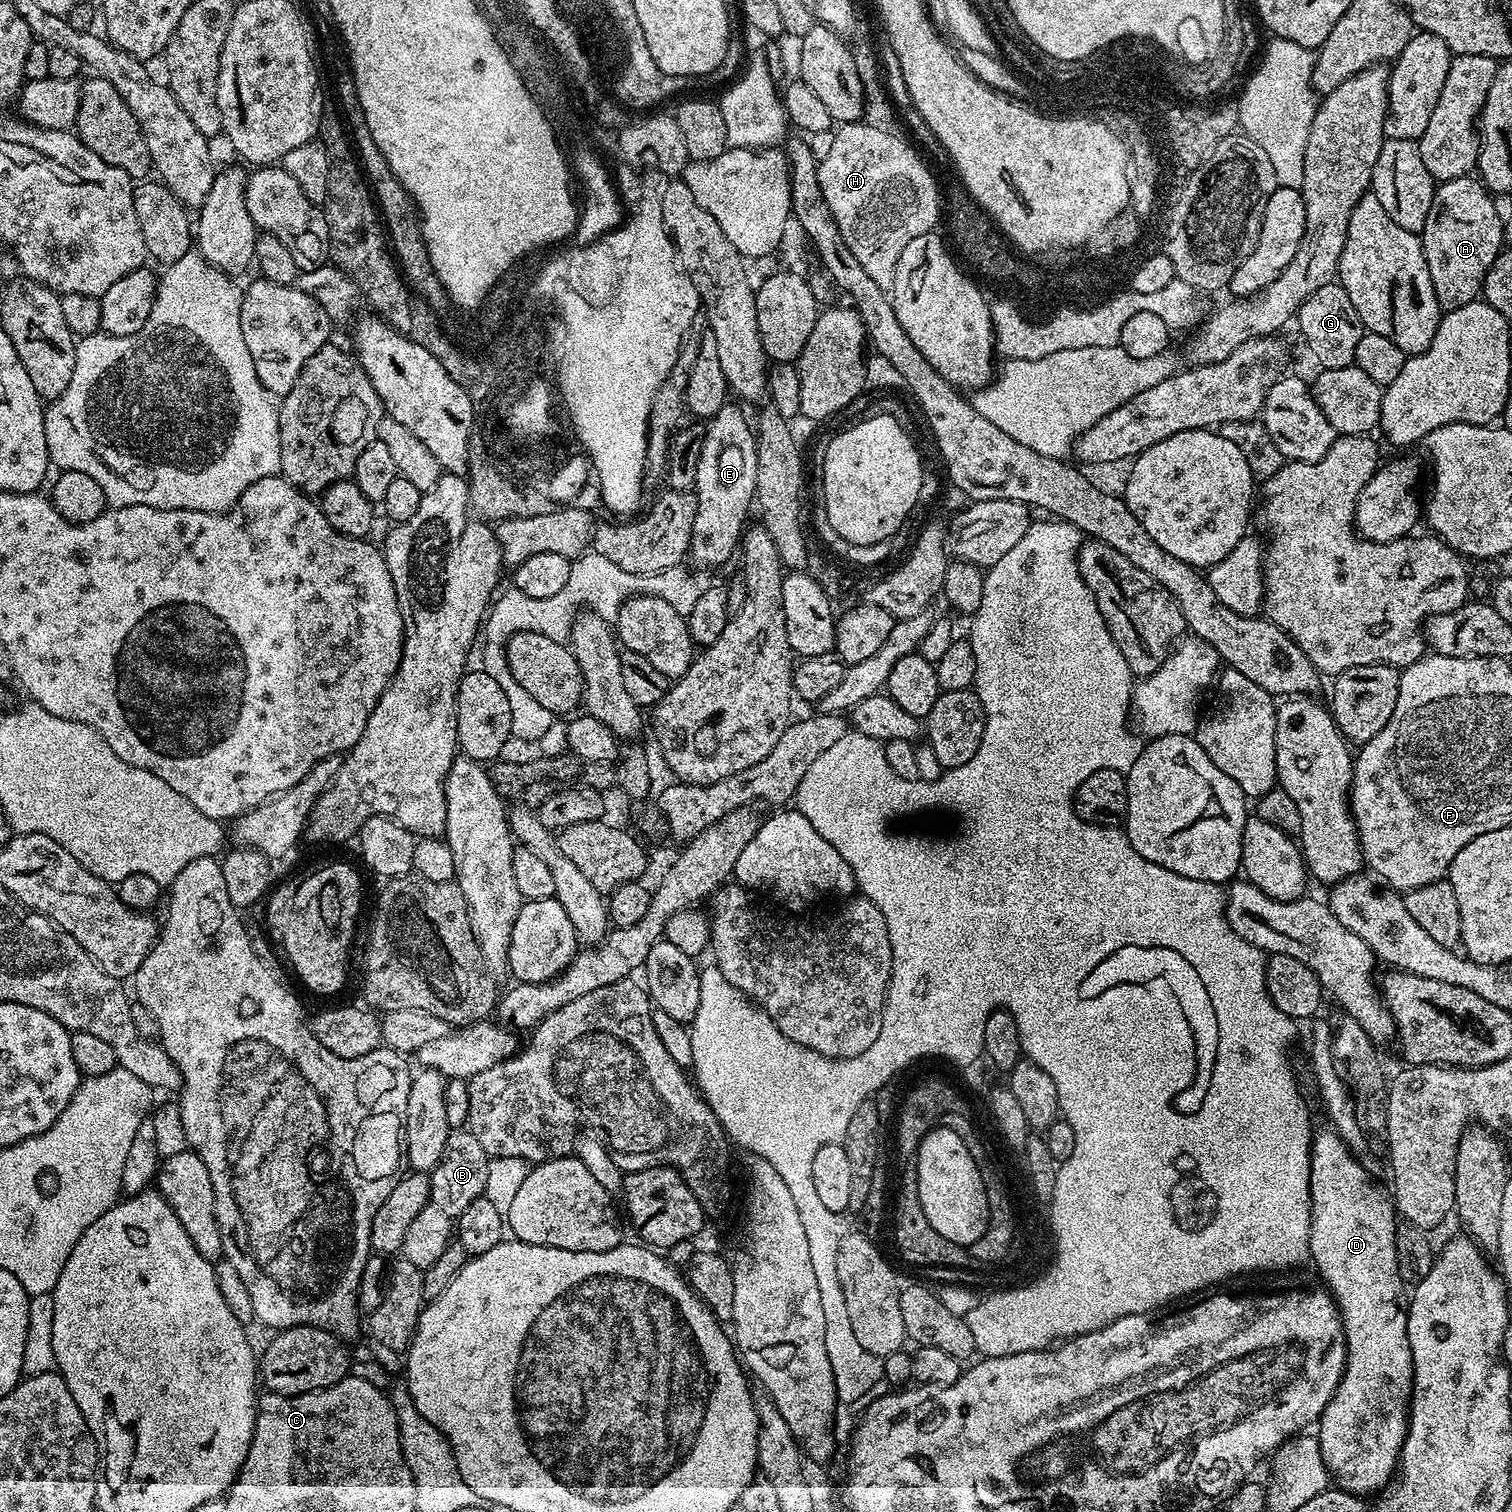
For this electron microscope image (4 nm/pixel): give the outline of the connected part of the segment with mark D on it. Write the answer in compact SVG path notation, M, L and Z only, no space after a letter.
M1317 1131L1312 1138L1312 1165L1310 1166L1310 1194L1312 1195L1312 1214L1310 1217L1310 1242L1308 1250L1311 1263L1316 1263L1320 1276L1324 1279L1323 1287L1327 1289L1333 1300L1336 1301L1336 1308L1340 1311L1340 1327L1344 1329L1344 1350L1342 1357L1344 1373L1340 1380L1335 1381L1334 1391L1330 1402L1322 1410L1318 1421L1320 1428L1320 1440L1318 1439L1319 1460L1324 1463L1324 1471L1333 1481L1336 1480L1341 1489L1349 1494L1368 1494L1364 1492L1379 1493L1385 1487L1388 1479L1393 1479L1398 1468L1400 1451L1404 1445L1404 1435L1408 1432L1408 1418L1410 1415L1410 1401L1412 1398L1412 1351L1410 1350L1410 1338L1408 1337L1408 1313L1405 1305L1400 1304L1400 1291L1402 1285L1398 1274L1398 1250L1396 1249L1396 1226L1398 1213L1396 1205L1389 1193L1384 1192L1368 1177L1368 1172L1355 1160L1353 1153L1347 1144L1336 1135L1335 1131Z

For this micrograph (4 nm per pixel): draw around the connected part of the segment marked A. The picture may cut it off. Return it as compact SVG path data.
M1472 174L1437 183L1434 202L1430 206L1430 214L1424 223L1424 231L1419 233L1419 238L1424 248L1430 278L1434 282L1434 294L1445 313L1450 314L1456 308L1466 306L1481 295L1486 274L1500 249L1505 247L1504 224L1500 221L1500 216L1496 213L1496 204L1491 199L1495 200L1483 183Z

